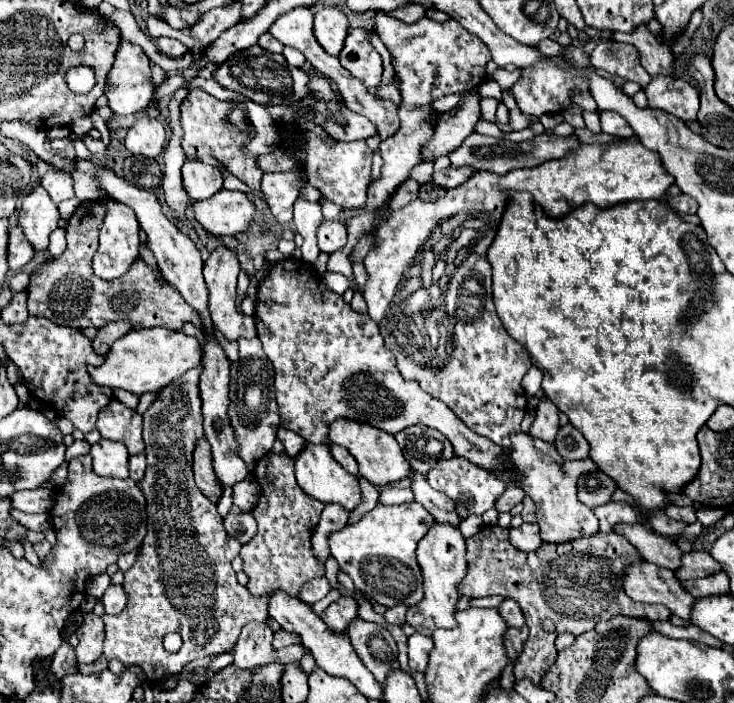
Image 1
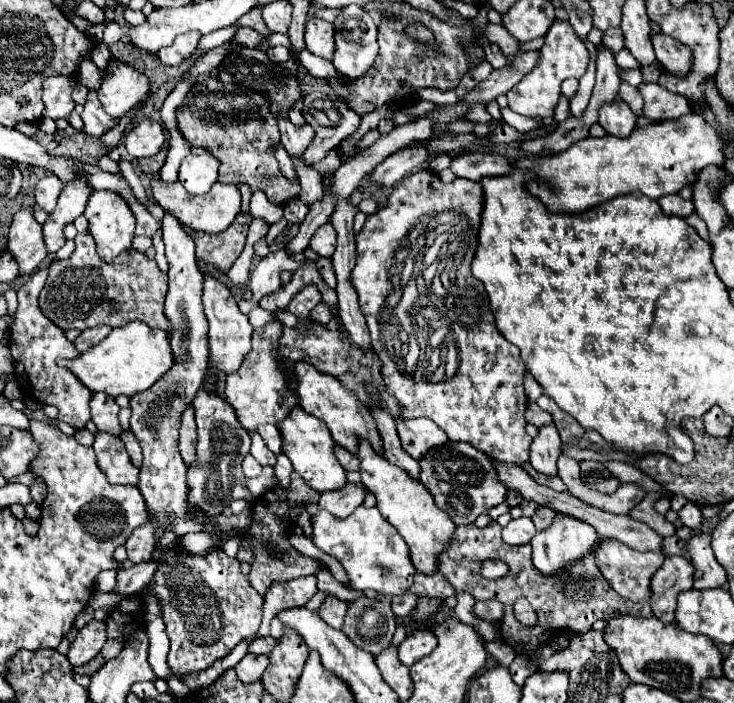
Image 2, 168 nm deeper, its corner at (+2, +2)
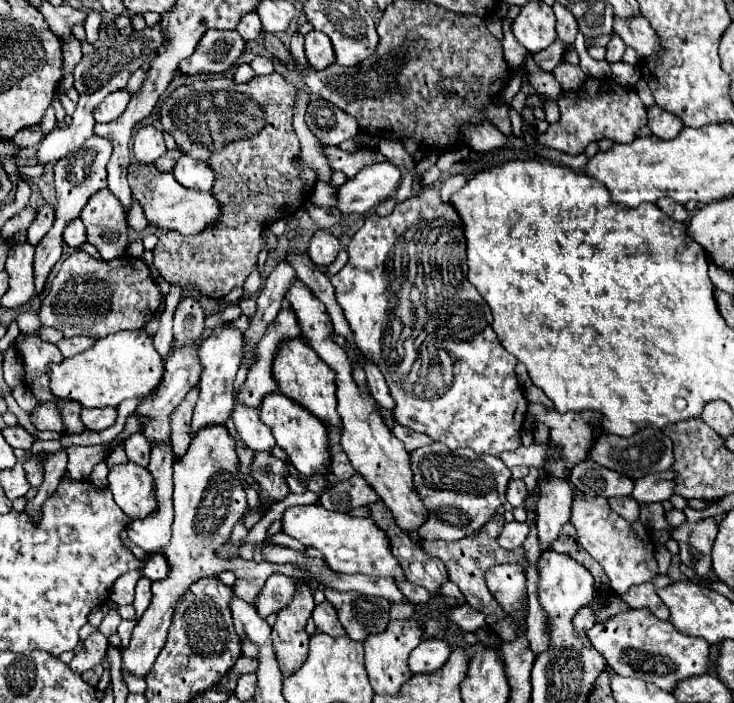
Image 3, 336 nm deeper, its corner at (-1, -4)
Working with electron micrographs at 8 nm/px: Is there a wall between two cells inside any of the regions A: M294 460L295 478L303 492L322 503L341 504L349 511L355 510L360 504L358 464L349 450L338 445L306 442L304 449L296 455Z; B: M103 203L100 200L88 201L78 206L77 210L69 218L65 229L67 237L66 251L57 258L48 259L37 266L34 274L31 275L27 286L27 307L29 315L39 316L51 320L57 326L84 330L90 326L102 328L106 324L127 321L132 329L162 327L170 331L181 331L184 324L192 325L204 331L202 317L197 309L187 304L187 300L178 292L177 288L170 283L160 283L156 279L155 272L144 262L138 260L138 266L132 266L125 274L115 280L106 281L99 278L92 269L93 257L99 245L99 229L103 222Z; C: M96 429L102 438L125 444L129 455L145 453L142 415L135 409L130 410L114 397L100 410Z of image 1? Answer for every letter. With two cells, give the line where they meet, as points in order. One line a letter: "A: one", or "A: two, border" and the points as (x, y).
A: two, border (330, 445), (331, 455), (356, 477)
B: one
C: one

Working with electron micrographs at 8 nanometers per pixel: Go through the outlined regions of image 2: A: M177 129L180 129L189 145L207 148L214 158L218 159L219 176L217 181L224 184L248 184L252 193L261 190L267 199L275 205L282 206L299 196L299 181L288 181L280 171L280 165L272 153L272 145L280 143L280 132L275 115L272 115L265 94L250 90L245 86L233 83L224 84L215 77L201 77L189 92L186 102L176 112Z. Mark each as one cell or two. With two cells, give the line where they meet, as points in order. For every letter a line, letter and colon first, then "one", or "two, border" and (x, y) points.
A: one

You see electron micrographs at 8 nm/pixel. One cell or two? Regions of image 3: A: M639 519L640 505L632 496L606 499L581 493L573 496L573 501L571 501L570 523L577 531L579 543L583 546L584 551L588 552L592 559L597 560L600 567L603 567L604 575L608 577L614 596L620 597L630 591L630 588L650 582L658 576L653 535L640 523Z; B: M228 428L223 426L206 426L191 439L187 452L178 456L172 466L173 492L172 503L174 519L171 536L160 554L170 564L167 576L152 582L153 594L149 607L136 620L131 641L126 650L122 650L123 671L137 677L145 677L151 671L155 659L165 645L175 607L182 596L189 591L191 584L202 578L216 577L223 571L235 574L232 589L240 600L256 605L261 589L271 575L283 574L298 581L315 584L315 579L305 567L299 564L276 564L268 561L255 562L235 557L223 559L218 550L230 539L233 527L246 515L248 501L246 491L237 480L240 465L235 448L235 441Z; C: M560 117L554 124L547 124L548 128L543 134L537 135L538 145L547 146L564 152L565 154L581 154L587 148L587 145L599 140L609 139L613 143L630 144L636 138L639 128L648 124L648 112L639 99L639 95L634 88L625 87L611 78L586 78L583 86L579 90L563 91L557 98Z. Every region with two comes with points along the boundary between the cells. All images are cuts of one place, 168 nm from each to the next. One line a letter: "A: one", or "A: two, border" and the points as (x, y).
A: two, border (607, 499), (608, 504), (621, 516), (631, 522), (638, 520)
B: one
C: one

